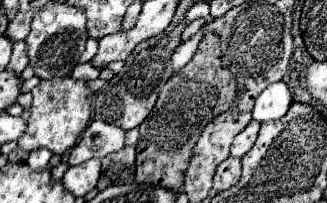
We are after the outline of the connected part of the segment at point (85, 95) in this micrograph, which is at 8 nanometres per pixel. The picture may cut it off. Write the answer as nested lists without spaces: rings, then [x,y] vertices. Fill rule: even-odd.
[[[71,77],[71,83],[67,79],[51,79],[51,81],[41,81],[33,89],[33,103],[31,103],[31,117],[27,121],[25,133],[19,137],[19,145],[25,151],[33,151],[39,147],[47,147],[51,153],[63,155],[69,151],[79,135],[85,131],[85,127],[91,121],[91,99],[93,91],[89,89],[87,81],[75,81]]]

